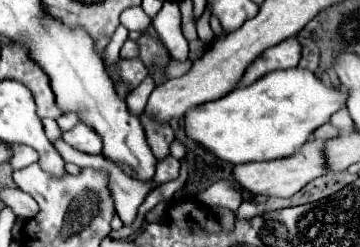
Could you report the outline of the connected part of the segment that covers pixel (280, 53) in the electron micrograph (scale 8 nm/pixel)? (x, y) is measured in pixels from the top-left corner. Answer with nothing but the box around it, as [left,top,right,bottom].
[238,37,302,86]

